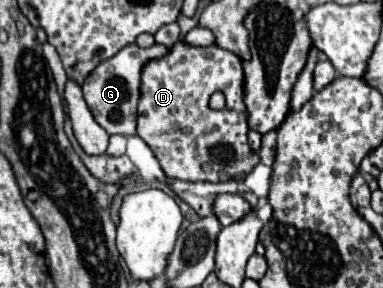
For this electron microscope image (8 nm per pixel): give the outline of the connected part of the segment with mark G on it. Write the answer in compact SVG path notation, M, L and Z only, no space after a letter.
M129 44L117 52L117 56L103 60L93 68L93 72L83 82L85 102L95 118L95 122L105 128L107 134L135 134L137 126L137 102L139 102L139 86L141 86L141 70L149 60L163 58L169 52L163 44L153 44L149 48L139 48L137 44Z

